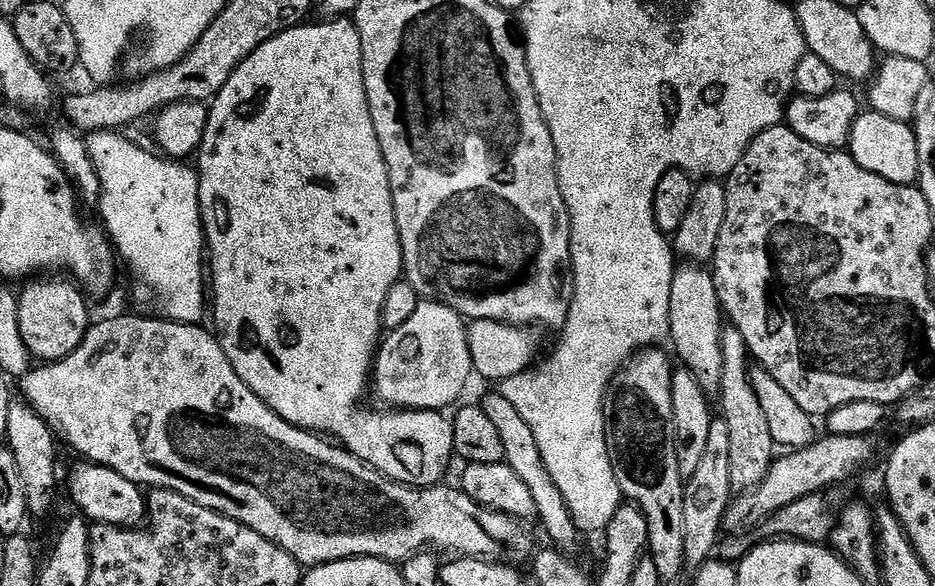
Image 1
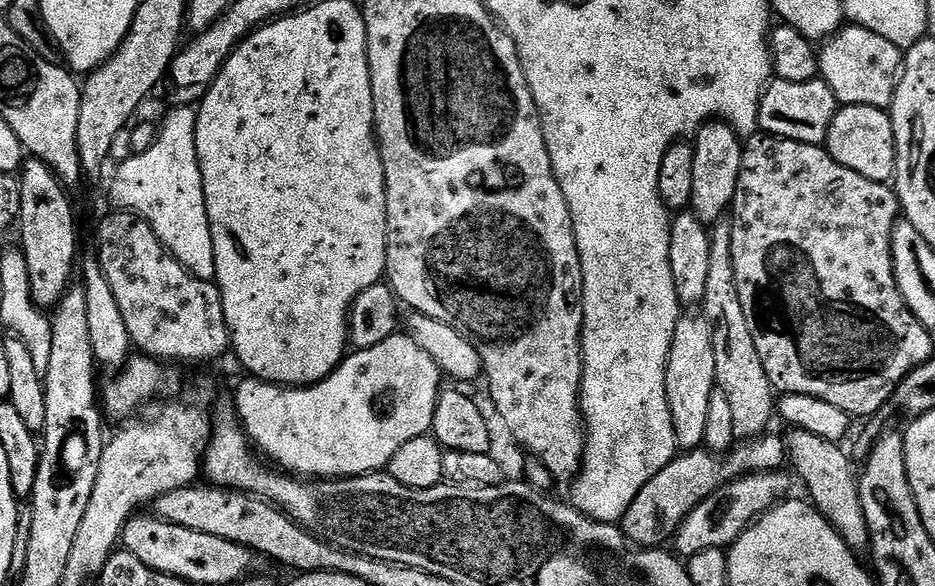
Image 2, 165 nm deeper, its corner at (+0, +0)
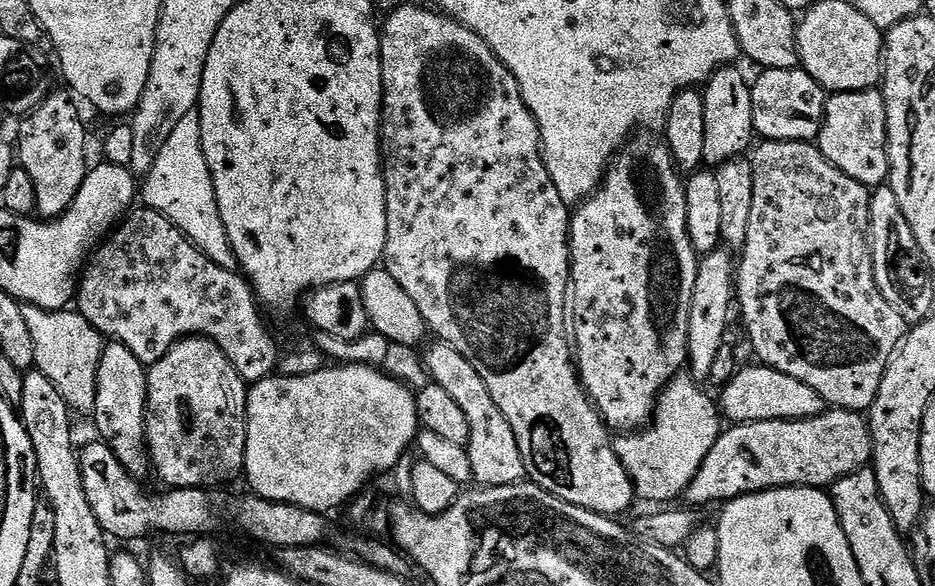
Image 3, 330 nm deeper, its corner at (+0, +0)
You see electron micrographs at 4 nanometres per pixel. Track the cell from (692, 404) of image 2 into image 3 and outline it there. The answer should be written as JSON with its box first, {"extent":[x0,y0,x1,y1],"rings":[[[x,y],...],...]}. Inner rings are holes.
{"extent":[687,250,734,382],"rings":[[[717,250],[715,252],[710,252],[707,253],[707,255],[705,255],[703,257],[703,259],[701,259],[699,261],[699,263],[697,263],[696,265],[696,277],[694,278],[694,290],[692,291],[692,301],[690,302],[690,314],[688,315],[688,363],[687,363],[687,367],[689,369],[692,368],[692,372],[695,377],[695,379],[697,381],[700,382],[704,382],[707,378],[707,374],[710,373],[710,366],[712,366],[714,360],[715,360],[715,356],[717,355],[717,353],[719,352],[720,348],[723,347],[723,344],[725,343],[724,340],[724,330],[728,324],[728,306],[730,304],[733,303],[733,296],[734,296],[734,276],[733,273],[730,271],[730,264],[729,264],[729,268],[728,268],[728,256],[729,253],[727,251],[724,250]]]}

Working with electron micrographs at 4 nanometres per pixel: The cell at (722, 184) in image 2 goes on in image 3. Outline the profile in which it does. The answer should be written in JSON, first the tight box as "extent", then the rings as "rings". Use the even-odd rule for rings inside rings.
{"extent":[702,66,754,166],"rings":[[[721,66],[708,77],[702,88],[702,95],[704,97],[703,163],[708,166],[719,166],[727,160],[743,157],[754,140],[752,90],[749,81],[744,81],[743,74],[736,69],[736,66]]]}

